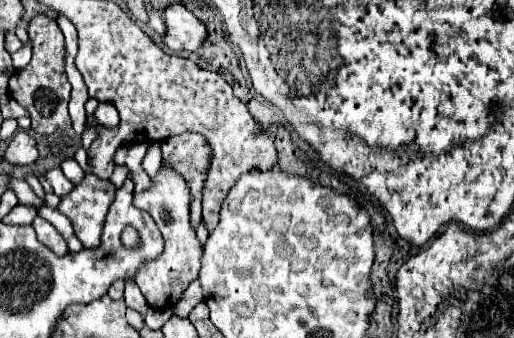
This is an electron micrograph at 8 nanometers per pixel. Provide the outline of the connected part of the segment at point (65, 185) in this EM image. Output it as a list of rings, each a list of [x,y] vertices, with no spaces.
[[[54,168],[54,170],[46,172],[46,180],[48,180],[48,184],[52,184],[56,196],[60,196],[60,198],[74,190],[74,184],[72,184],[64,174],[62,174],[60,168]]]

